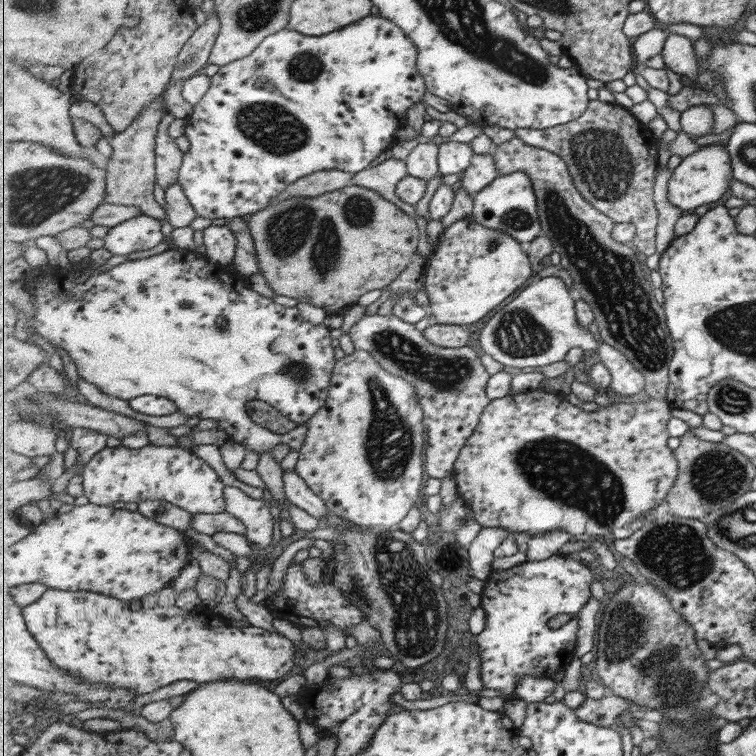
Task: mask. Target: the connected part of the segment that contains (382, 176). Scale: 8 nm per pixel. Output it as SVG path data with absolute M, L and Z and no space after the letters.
M391 157L374 167L369 167L355 174L352 184L381 193L387 200L394 202L401 210L418 218L415 205L404 201L396 193L396 188L400 180L407 175L408 166L406 161Z

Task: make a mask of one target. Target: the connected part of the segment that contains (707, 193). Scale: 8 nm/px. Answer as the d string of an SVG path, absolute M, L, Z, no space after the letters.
M716 143L701 148L695 154L683 159L683 162L673 171L669 181L668 199L681 210L695 210L703 204L713 206L721 203L721 198L731 191L730 188L736 179L732 156L726 146L721 147Z

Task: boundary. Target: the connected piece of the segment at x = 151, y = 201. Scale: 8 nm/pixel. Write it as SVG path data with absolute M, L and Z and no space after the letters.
M165 93L155 98L145 110L122 133L116 133L110 142L113 153L105 168L108 172L108 196L109 204L139 207L145 215L168 220L168 212L161 208L161 204L155 200L156 180L156 136L158 135L159 122L164 112L161 107L165 102Z

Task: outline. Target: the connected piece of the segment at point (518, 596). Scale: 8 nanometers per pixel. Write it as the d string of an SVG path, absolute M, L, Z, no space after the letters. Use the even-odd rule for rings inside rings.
M554 554L545 560L525 560L506 570L491 570L490 578L480 594L478 602L485 612L485 628L476 635L480 655L480 678L491 690L500 690L506 699L516 698L518 682L524 676L553 676L561 668L569 666L576 656L580 629L578 614L591 600L591 584L596 580L593 567L581 564L564 554ZM557 614L569 614L572 618L557 629L549 628L549 620Z

